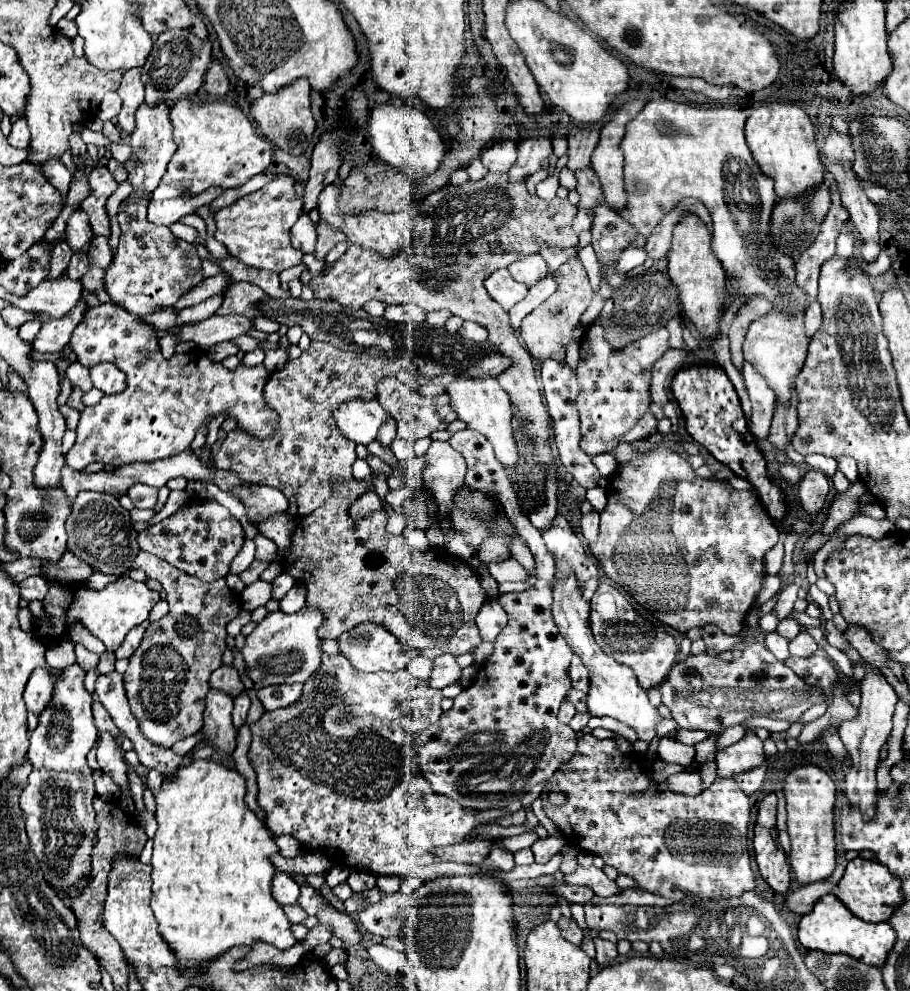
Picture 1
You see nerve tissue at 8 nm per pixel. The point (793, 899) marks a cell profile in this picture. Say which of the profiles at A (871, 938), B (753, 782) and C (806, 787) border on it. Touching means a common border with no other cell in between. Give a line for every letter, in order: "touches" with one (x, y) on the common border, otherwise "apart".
A: touches (815, 903)
B: apart
C: touches (813, 883)

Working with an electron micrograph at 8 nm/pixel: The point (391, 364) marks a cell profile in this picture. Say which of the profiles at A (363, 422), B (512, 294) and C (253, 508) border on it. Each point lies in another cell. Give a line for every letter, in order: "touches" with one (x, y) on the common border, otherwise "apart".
A: touches (336, 422)
B: apart
C: touches (273, 487)

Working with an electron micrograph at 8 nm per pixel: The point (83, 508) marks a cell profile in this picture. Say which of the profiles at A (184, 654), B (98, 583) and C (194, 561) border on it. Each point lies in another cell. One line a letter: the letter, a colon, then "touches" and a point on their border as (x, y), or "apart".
A: touches (134, 558)
B: touches (106, 574)
C: touches (138, 542)

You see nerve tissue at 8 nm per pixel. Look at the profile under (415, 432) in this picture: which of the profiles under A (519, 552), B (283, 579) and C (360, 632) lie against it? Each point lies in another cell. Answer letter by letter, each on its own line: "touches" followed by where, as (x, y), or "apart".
A: apart
B: apart
C: apart

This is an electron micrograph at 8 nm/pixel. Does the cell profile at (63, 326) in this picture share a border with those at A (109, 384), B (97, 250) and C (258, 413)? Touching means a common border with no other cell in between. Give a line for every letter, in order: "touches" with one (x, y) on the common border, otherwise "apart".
A: apart
B: apart
C: touches (77, 323)

